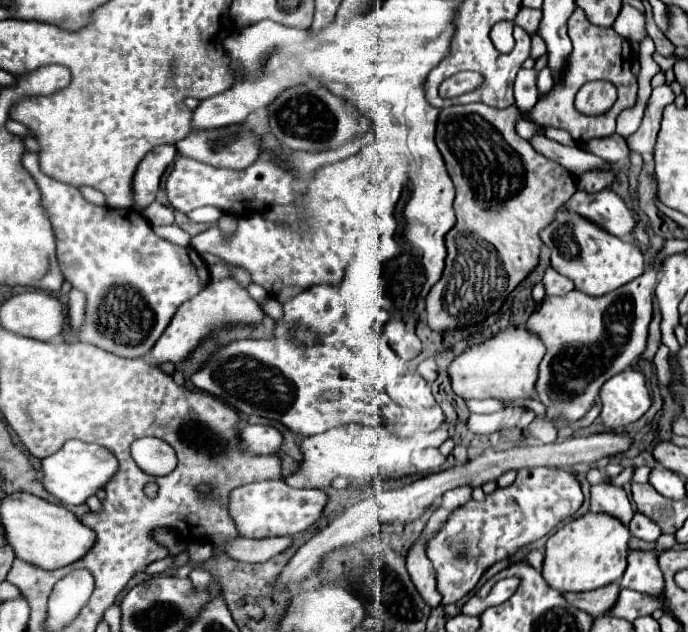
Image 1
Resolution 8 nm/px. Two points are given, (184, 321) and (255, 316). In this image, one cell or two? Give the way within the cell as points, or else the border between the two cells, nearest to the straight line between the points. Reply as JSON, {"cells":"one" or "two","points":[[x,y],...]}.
{"cells":"one","points":[[219,318]]}

